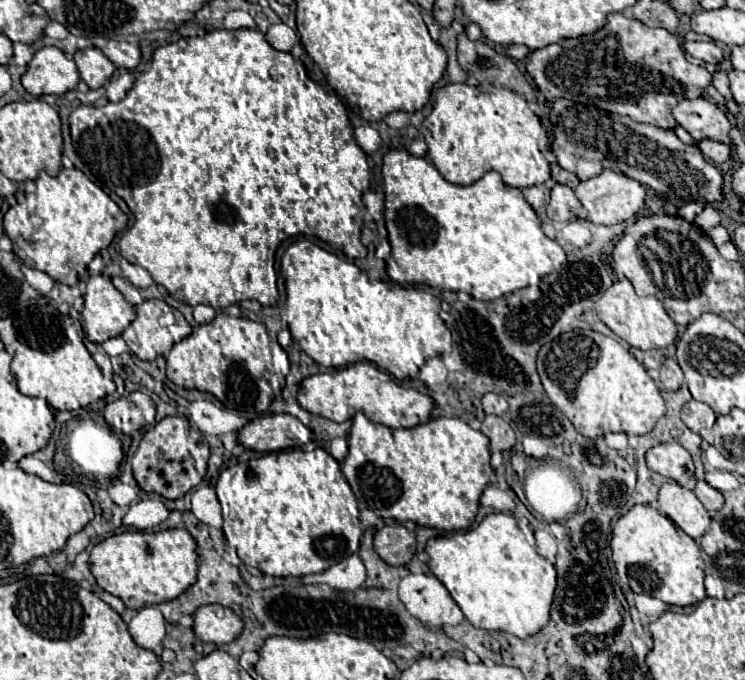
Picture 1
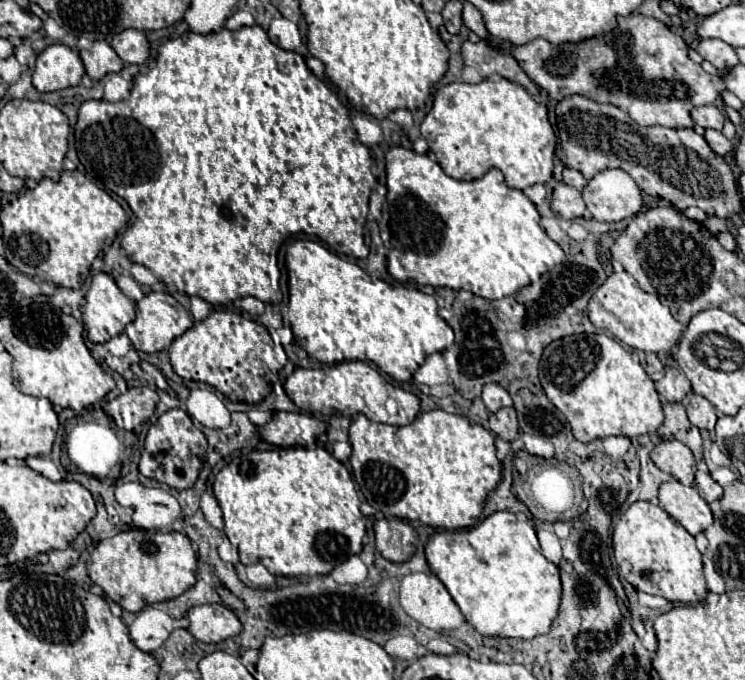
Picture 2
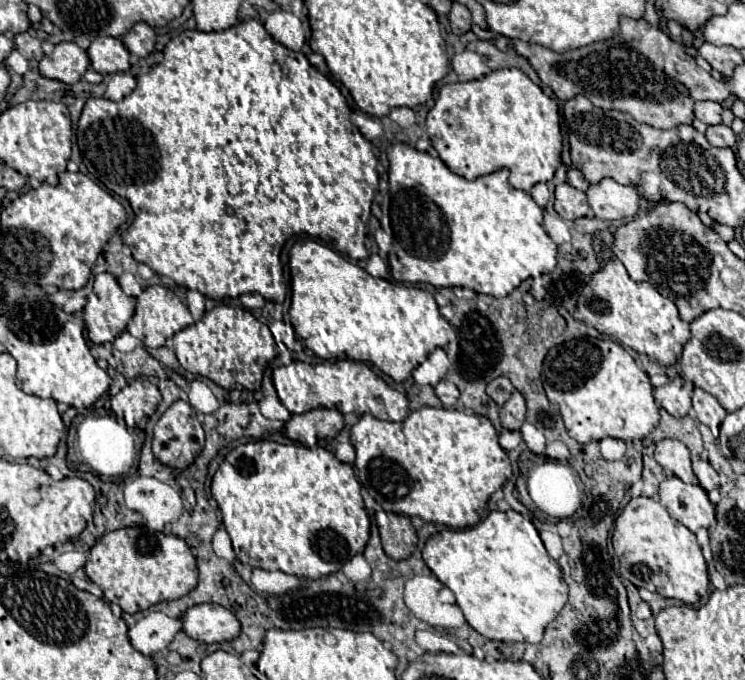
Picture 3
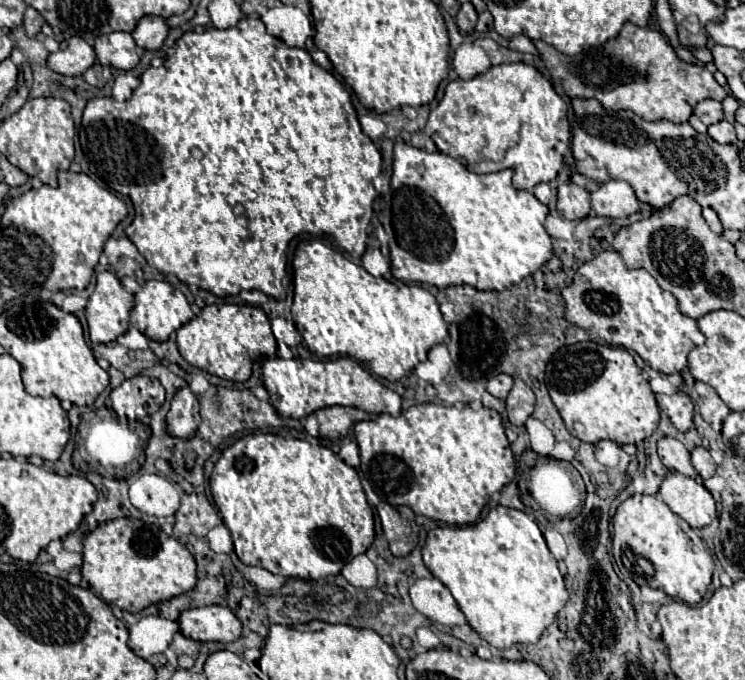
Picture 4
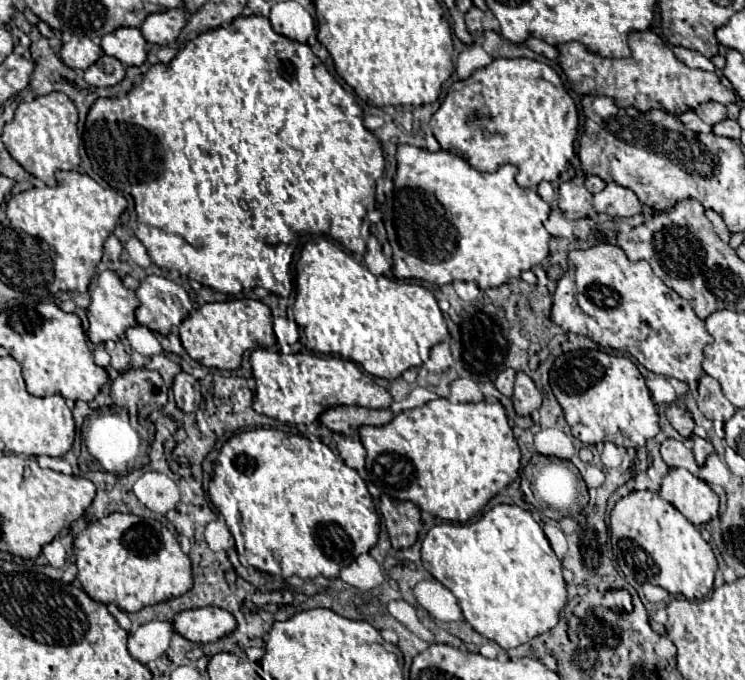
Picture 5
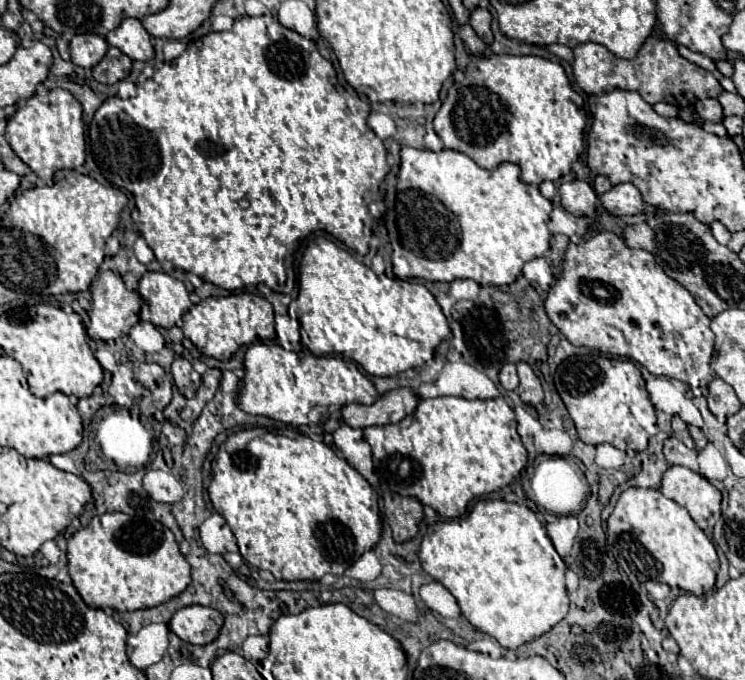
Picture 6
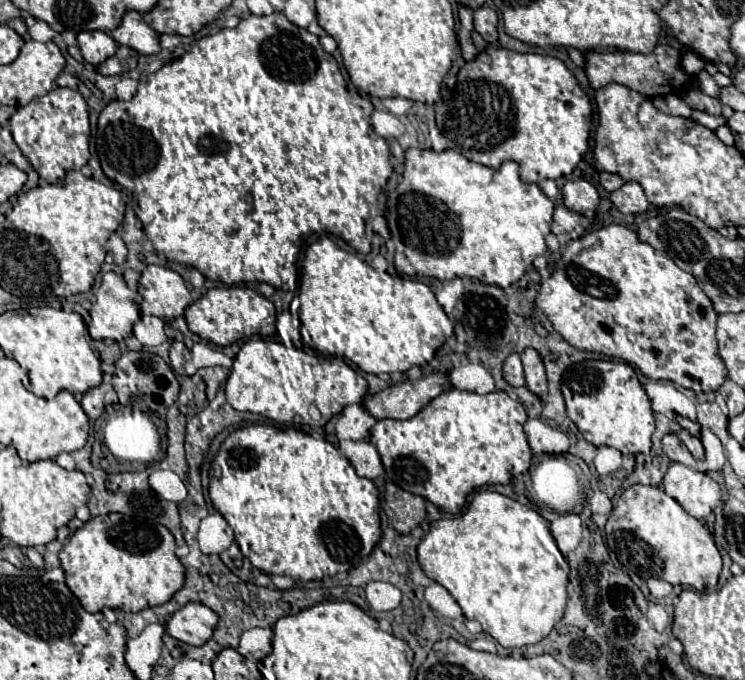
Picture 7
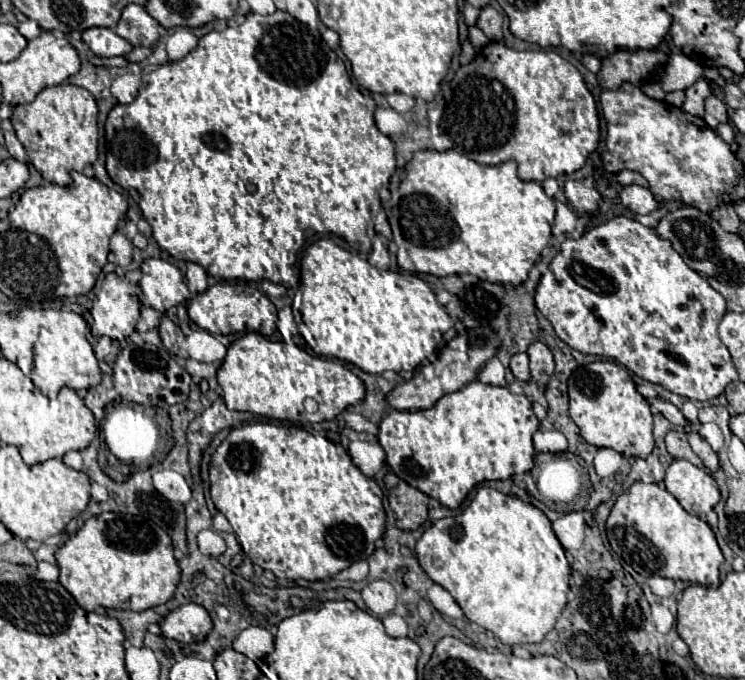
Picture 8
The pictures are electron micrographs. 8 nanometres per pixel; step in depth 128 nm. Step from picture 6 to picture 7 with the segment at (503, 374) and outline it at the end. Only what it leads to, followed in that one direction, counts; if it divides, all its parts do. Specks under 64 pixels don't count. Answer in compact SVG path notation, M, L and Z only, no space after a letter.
M510 354L504 362L504 378L508 384L512 386L524 386L526 378L524 378L524 368L522 368L522 360L520 354Z

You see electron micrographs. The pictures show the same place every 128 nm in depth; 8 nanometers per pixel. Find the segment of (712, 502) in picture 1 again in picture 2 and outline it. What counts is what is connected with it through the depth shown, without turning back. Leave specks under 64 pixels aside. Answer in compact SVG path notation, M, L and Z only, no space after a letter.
M698 470L698 472L696 472L694 486L698 488L700 496L702 496L706 502L712 502L712 500L722 498L722 486L720 486L720 484L718 484L718 482L708 474L708 472Z

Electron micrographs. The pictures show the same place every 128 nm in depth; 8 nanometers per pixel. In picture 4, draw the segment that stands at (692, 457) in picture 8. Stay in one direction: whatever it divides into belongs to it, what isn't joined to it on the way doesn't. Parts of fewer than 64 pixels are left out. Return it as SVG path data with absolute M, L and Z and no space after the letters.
M676 438L658 440L658 456L668 470L676 470L676 472L686 474L690 478L698 476L696 470L692 468L690 452L686 450L686 446L680 440L676 440Z

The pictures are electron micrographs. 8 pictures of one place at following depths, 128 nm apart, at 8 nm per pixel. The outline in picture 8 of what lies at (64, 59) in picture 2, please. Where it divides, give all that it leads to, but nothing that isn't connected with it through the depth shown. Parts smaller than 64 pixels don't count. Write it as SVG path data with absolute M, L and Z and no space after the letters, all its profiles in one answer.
M88 28L82 34L82 40L88 44L88 48L104 58L110 56L126 56L132 52L132 44L124 38L120 38L112 28Z

